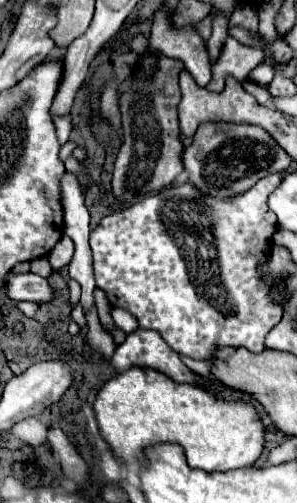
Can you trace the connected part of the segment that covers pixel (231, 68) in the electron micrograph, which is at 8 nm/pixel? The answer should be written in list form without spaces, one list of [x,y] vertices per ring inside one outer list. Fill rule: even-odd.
[[[227,36],[219,60],[213,64],[213,80],[207,84],[207,90],[221,92],[225,88],[225,78],[247,78],[247,74],[261,64],[263,48],[259,46],[245,46],[233,36]]]

